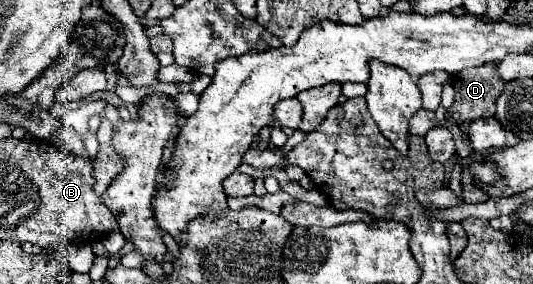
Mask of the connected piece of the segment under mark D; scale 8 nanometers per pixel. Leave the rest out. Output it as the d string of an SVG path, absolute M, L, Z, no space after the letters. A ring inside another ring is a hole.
M495 64L461 70L459 74L455 74L455 102L445 114L447 122L449 124L467 124L481 116L495 116L495 102L497 102L499 94L503 92L503 86L505 86L505 82L499 78Z

